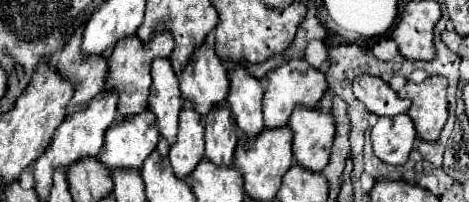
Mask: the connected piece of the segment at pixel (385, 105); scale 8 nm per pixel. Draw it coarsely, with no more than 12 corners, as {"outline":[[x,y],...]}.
{"outline":[[372,75],[354,79],[354,95],[374,115],[410,109],[386,81]]}

